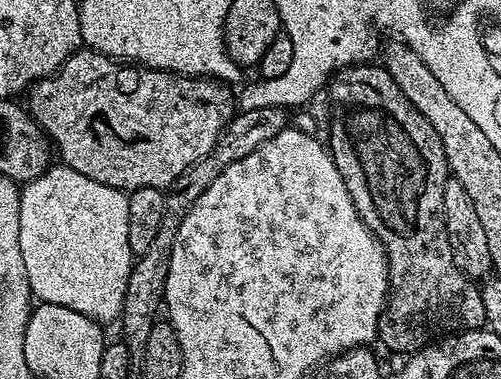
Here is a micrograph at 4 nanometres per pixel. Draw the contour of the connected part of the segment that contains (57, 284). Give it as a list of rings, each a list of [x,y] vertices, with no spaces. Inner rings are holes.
[[[61,164],[51,165],[45,175],[40,178],[34,178],[32,181],[25,183],[21,187],[18,196],[18,207],[20,208],[20,248],[24,256],[24,272],[26,279],[30,285],[31,295],[39,303],[47,302],[48,304],[63,305],[75,312],[80,312],[86,317],[90,317],[94,322],[99,324],[107,324],[119,317],[124,304],[124,292],[128,288],[128,276],[130,275],[130,267],[132,265],[132,255],[130,245],[128,244],[128,197],[123,191],[100,184],[100,180],[92,180],[88,176],[80,176],[80,172],[76,172],[72,168]]]

